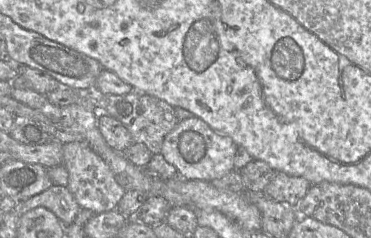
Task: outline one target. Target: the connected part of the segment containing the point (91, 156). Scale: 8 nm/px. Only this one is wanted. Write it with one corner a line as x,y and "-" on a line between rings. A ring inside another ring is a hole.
86,142
65,143
62,149
62,165
69,174
67,188
79,206
91,210
95,215
117,209
117,205
126,191
117,183
113,172
104,160

